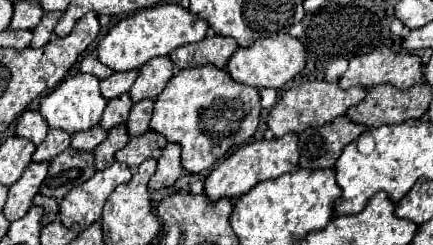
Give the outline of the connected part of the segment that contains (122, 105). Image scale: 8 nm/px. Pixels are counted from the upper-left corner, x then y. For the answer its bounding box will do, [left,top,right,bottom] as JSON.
[100,94,132,130]

